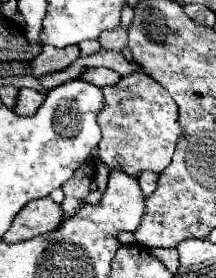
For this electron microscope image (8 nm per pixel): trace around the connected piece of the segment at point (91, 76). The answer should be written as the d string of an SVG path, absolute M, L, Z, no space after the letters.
M92 68L92 70L84 72L80 78L98 86L98 88L104 88L104 86L116 84L120 80L120 74L114 72L114 70L106 70L106 68Z

